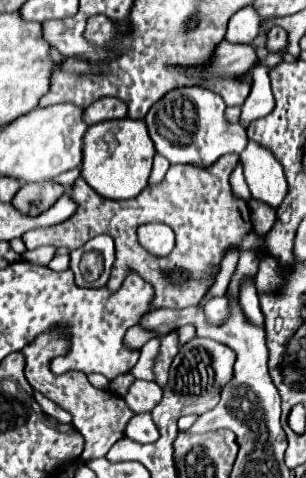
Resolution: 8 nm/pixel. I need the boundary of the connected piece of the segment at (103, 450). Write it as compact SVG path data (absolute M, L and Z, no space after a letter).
M40 335L32 343L28 343L22 353L26 357L26 379L34 391L40 391L50 401L70 411L72 425L84 437L85 445L81 458L88 461L105 457L114 443L125 437L124 429L128 421L135 415L126 405L124 399L110 391L94 391L88 383L87 375L81 371L68 371L64 375L54 375L48 369L48 359L64 355L68 351L68 343L56 339L52 335Z

